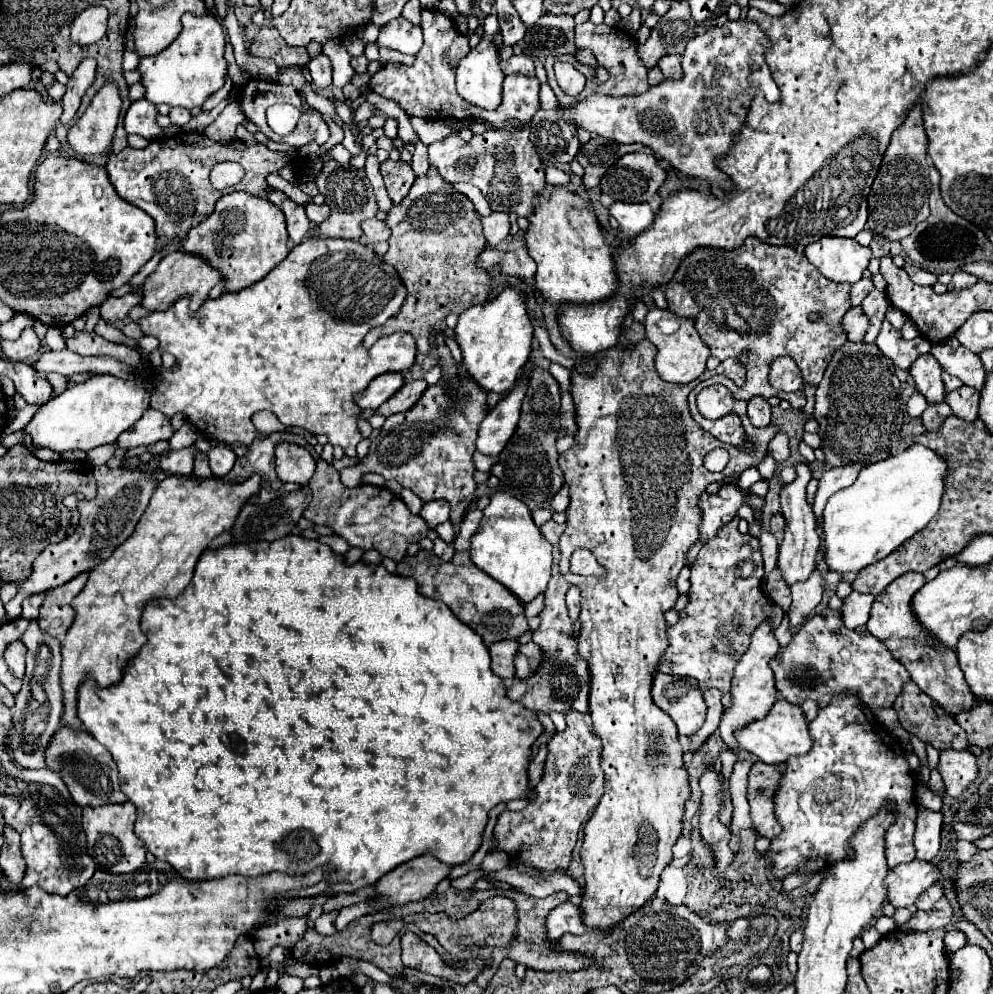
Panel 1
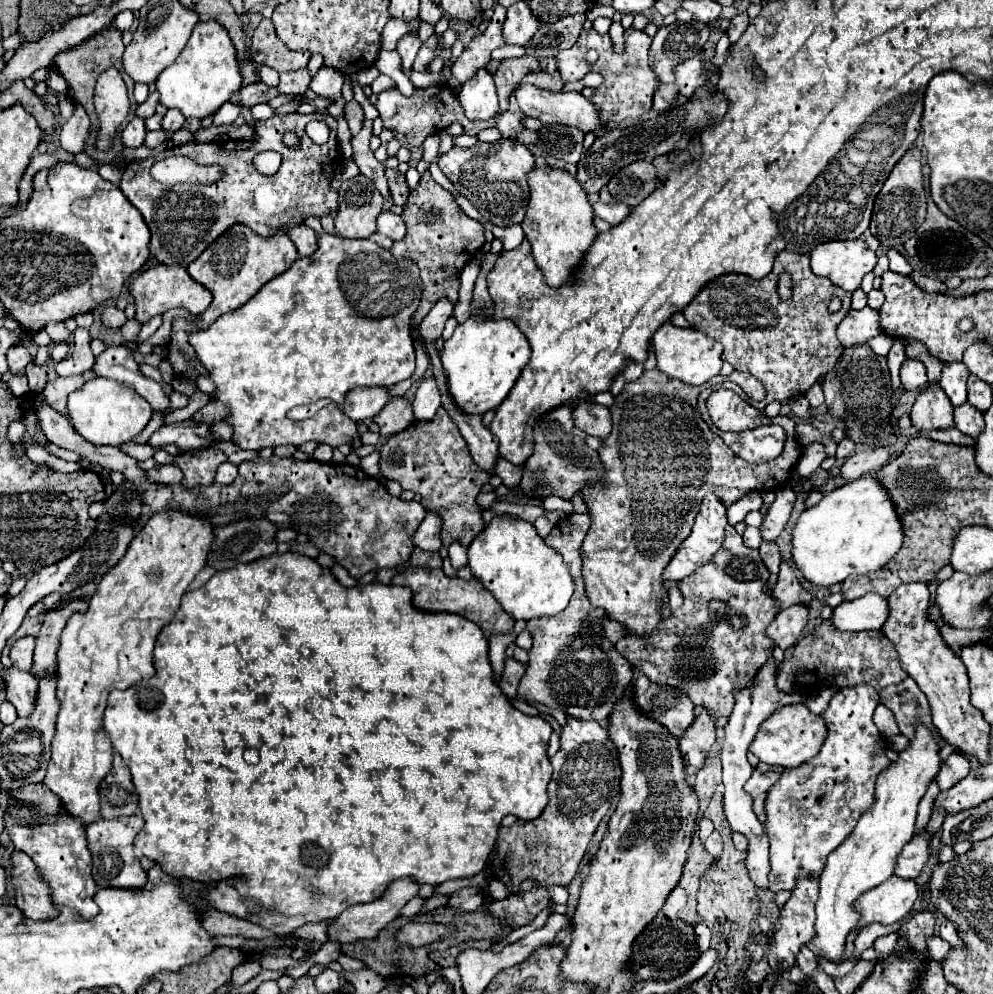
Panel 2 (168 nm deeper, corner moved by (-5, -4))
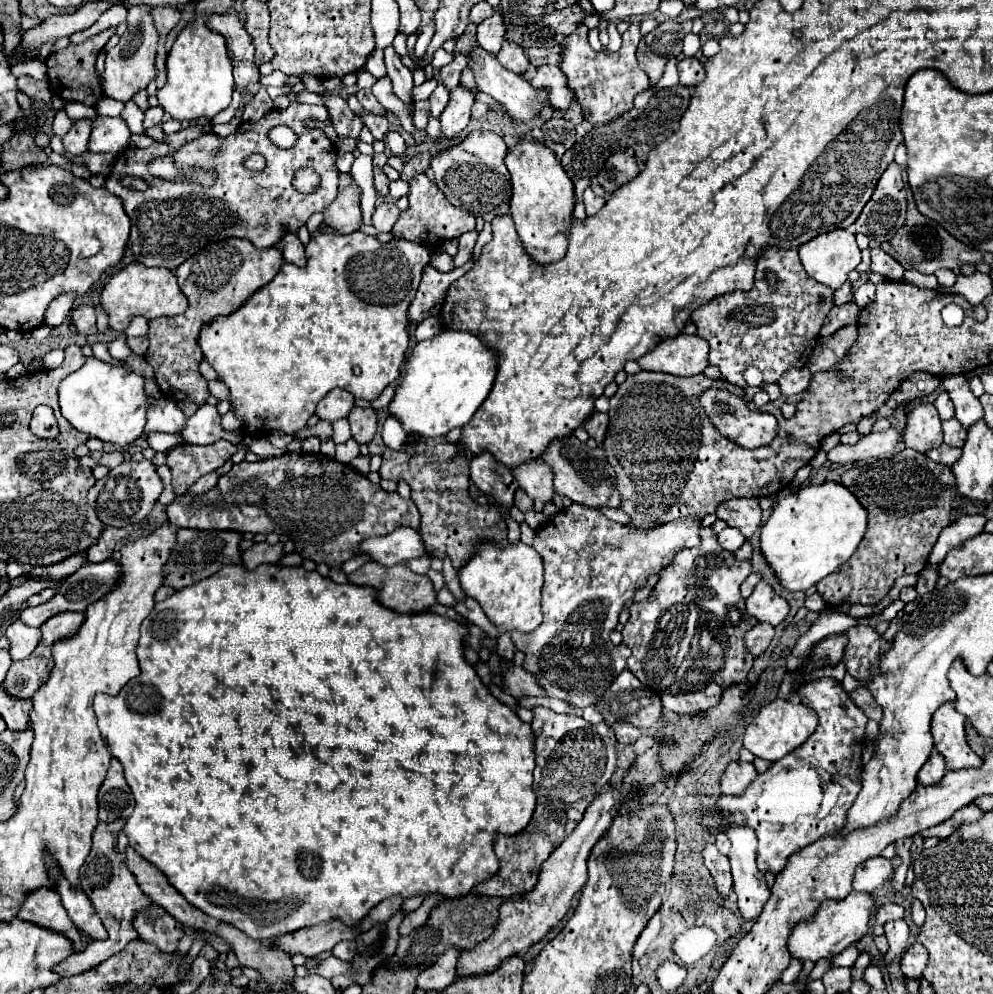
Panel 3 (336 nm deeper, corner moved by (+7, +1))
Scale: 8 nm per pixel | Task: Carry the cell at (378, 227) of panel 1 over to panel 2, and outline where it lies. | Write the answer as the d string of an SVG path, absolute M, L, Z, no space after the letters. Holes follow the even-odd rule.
M382 212L378 216L378 232L382 232L384 236L388 236L392 240L400 240L406 234L406 226L398 214Z

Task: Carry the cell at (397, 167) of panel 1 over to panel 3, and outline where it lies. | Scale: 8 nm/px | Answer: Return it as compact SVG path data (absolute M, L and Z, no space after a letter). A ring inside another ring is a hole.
M374 167L374 185L376 185L376 191L378 191L380 195L388 195L390 179L386 177L386 173L384 173L380 167Z

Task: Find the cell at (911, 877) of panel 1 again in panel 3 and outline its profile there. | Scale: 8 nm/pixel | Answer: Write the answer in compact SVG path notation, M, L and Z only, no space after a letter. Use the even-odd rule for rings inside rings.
M852 891L844 901L828 899L818 907L818 913L812 921L800 923L792 935L792 957L800 961L818 961L822 957L834 957L844 947L854 943L856 939L864 937L868 933L868 921L874 913L874 897L862 891Z

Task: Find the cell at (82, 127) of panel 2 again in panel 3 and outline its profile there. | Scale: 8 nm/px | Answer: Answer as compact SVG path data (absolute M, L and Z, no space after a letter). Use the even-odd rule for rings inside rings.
M80 119L72 125L72 129L62 135L62 143L64 143L64 149L72 155L82 155L86 149L88 149L88 139L90 139L90 129L92 129L92 123L90 119Z

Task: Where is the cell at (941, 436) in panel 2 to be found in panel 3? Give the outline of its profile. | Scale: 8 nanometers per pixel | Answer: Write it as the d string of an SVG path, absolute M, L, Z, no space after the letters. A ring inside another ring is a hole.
M942 443L942 445L938 445L938 447L928 449L926 455L928 455L932 461L940 461L940 463L952 467L952 465L956 463L956 459L962 455L962 449L960 449L960 447L950 447L950 445Z

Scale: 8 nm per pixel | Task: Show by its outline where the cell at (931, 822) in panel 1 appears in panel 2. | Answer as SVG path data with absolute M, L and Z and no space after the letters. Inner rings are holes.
M924 830L904 846L904 850L900 852L900 858L896 858L894 874L904 880L914 880L920 874L922 866L926 864L928 854L930 854L930 840Z

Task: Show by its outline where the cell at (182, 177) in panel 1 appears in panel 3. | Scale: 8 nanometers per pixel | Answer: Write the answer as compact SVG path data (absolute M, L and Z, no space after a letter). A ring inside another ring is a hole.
M290 103L288 109L268 111L258 123L242 123L236 133L220 137L216 133L206 133L190 143L184 143L176 149L176 163L198 163L204 169L216 169L218 181L210 189L194 183L170 183L154 179L146 163L158 155L168 155L168 143L154 143L148 149L128 147L118 153L116 163L106 177L106 189L122 199L126 215L132 219L132 233L128 247L132 249L136 261L148 267L168 267L176 269L204 245L226 239L226 237L244 237L250 239L258 249L274 247L284 231L296 233L312 213L324 211L336 197L338 191L338 169L336 169L336 151L332 149L330 139L322 129L308 129L306 121L326 121L328 111L322 105L308 103ZM274 125L288 125L298 135L298 143L282 151L274 147L266 133ZM250 153L262 153L266 157L264 171L248 171L242 167L244 159ZM310 167L320 175L320 185L314 193L300 193L294 189L292 179L296 169ZM122 175L134 175L148 183L146 191L124 189L120 183Z

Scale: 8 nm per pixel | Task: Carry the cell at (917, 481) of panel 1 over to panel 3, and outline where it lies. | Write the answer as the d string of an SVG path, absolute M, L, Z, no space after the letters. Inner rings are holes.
M824 481L820 485L806 485L796 495L780 497L774 505L774 511L760 533L760 547L770 563L770 567L778 573L780 583L788 591L806 591L830 573L834 573L842 563L846 563L860 541L868 531L868 511L860 505L856 495L840 481Z

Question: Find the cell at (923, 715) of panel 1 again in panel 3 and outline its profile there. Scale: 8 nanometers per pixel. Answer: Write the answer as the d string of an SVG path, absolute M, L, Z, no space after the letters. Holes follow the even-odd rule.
M860 685L856 687L852 693L852 701L866 713L868 719L874 719L874 721L882 721L882 711L880 711L880 705L872 699L872 693L868 691L868 687Z

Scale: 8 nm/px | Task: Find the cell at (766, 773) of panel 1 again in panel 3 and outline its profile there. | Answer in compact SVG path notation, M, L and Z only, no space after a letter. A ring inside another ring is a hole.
M732 761L722 779L720 779L720 789L724 795L738 797L744 793L744 789L758 777L758 771L752 763L742 763L742 761Z

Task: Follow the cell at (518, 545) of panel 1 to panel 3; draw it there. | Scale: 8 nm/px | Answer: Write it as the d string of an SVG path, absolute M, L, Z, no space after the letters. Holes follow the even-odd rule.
M480 543L476 553L460 567L458 577L464 593L480 603L500 633L514 629L530 633L542 623L542 559L530 545L508 543L500 547L496 543Z

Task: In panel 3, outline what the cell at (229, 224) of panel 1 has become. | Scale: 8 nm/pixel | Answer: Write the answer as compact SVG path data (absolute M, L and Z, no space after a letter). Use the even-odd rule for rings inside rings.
M224 239L216 241L198 255L186 259L178 269L178 285L188 297L186 313L178 317L158 317L150 321L150 347L146 351L146 361L154 369L154 379L160 385L166 399L172 401L194 401L204 403L210 395L206 389L206 379L198 373L202 361L202 351L198 347L198 333L204 323L218 315L228 315L240 307L256 289L270 283L284 263L282 251L278 247L258 249L248 239Z

